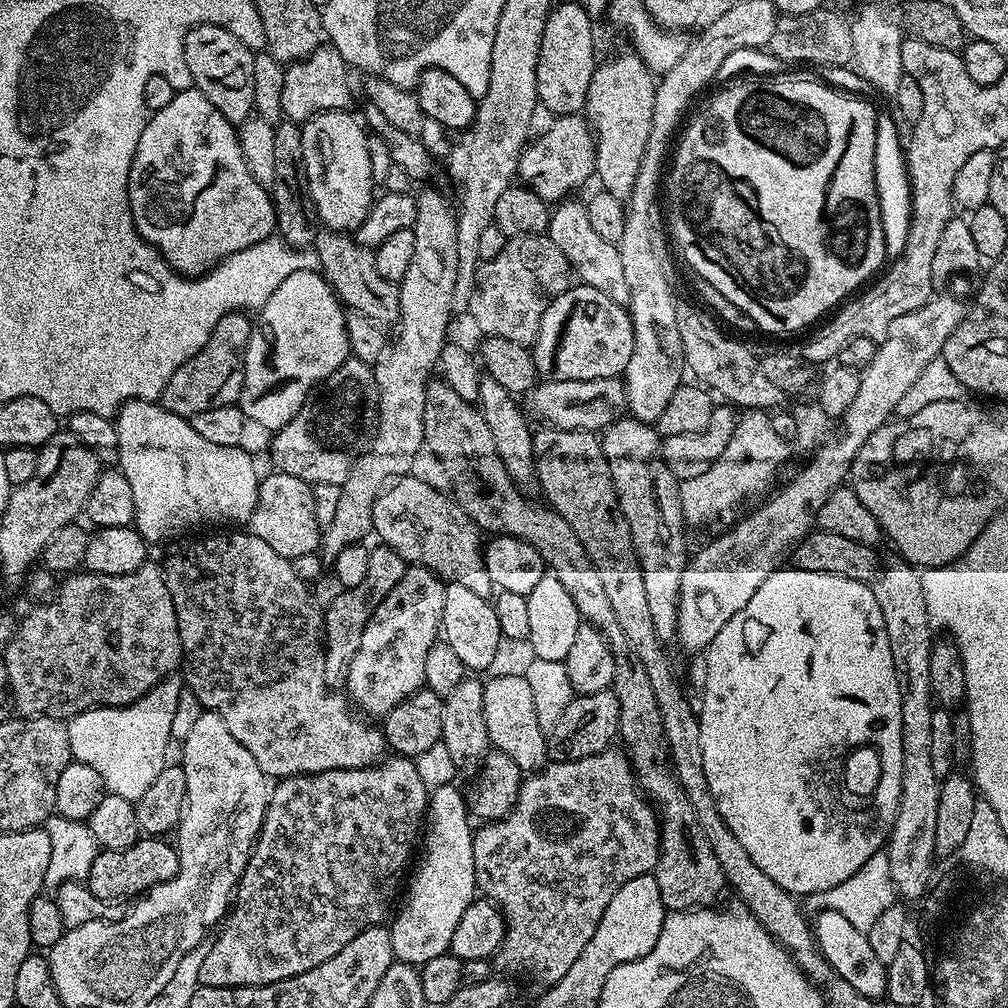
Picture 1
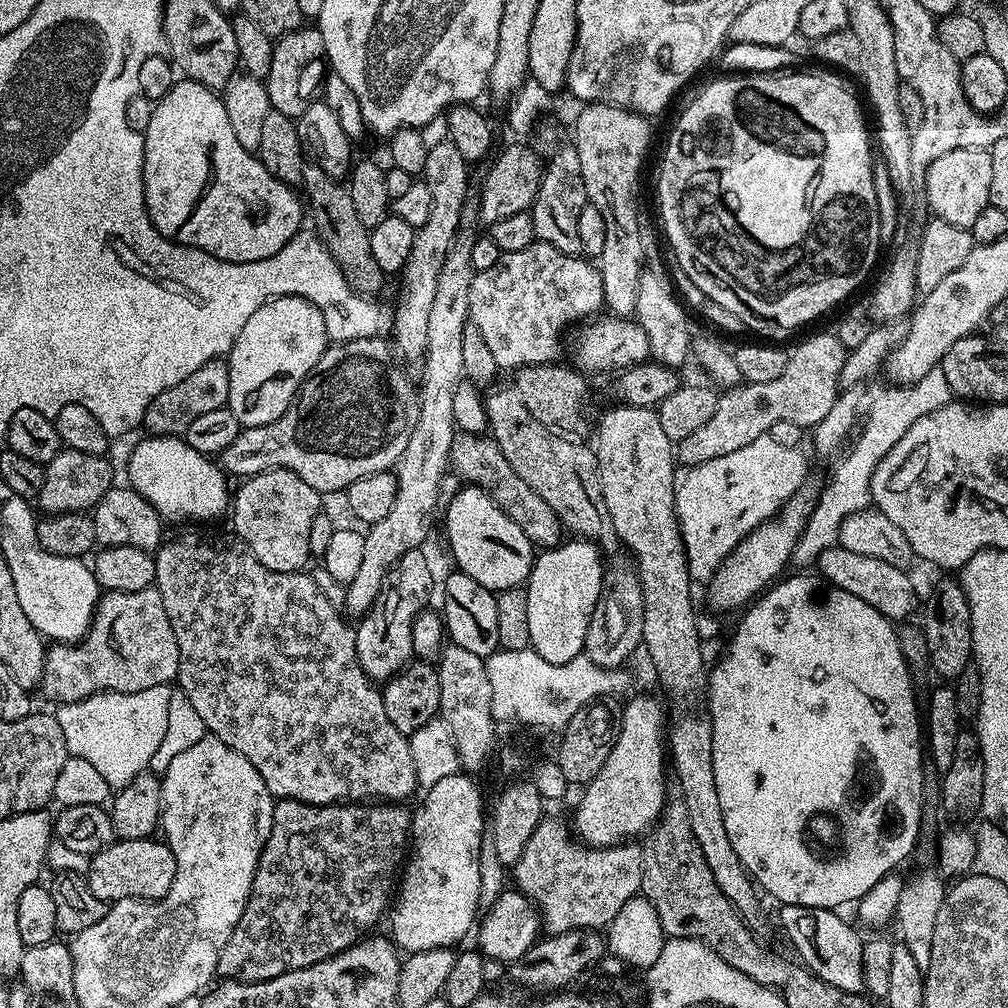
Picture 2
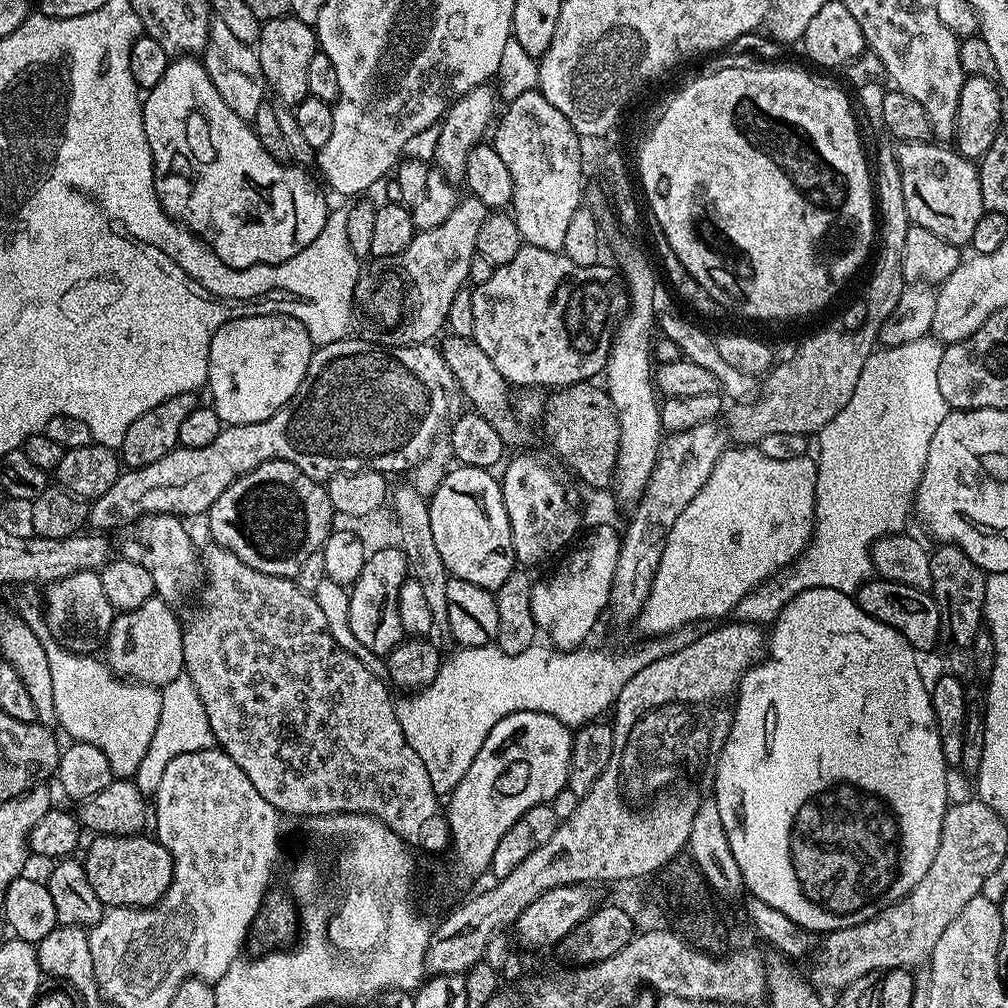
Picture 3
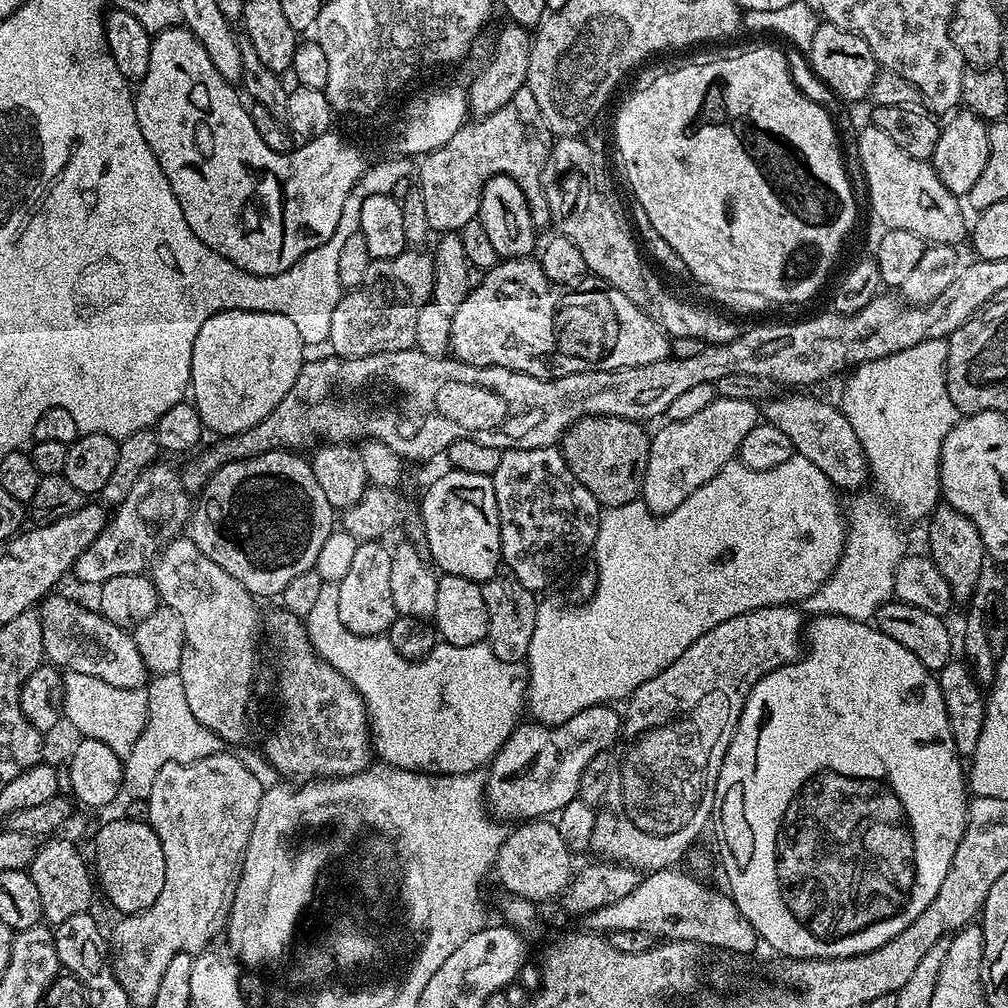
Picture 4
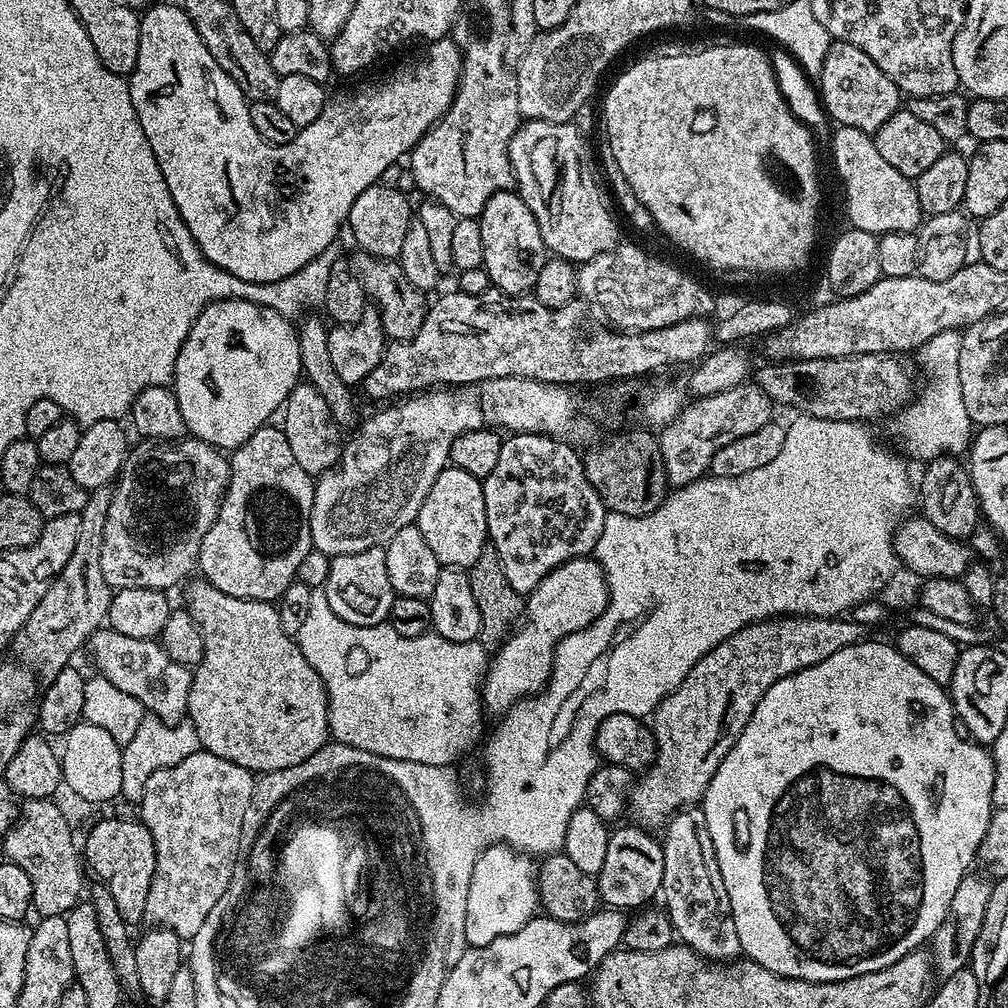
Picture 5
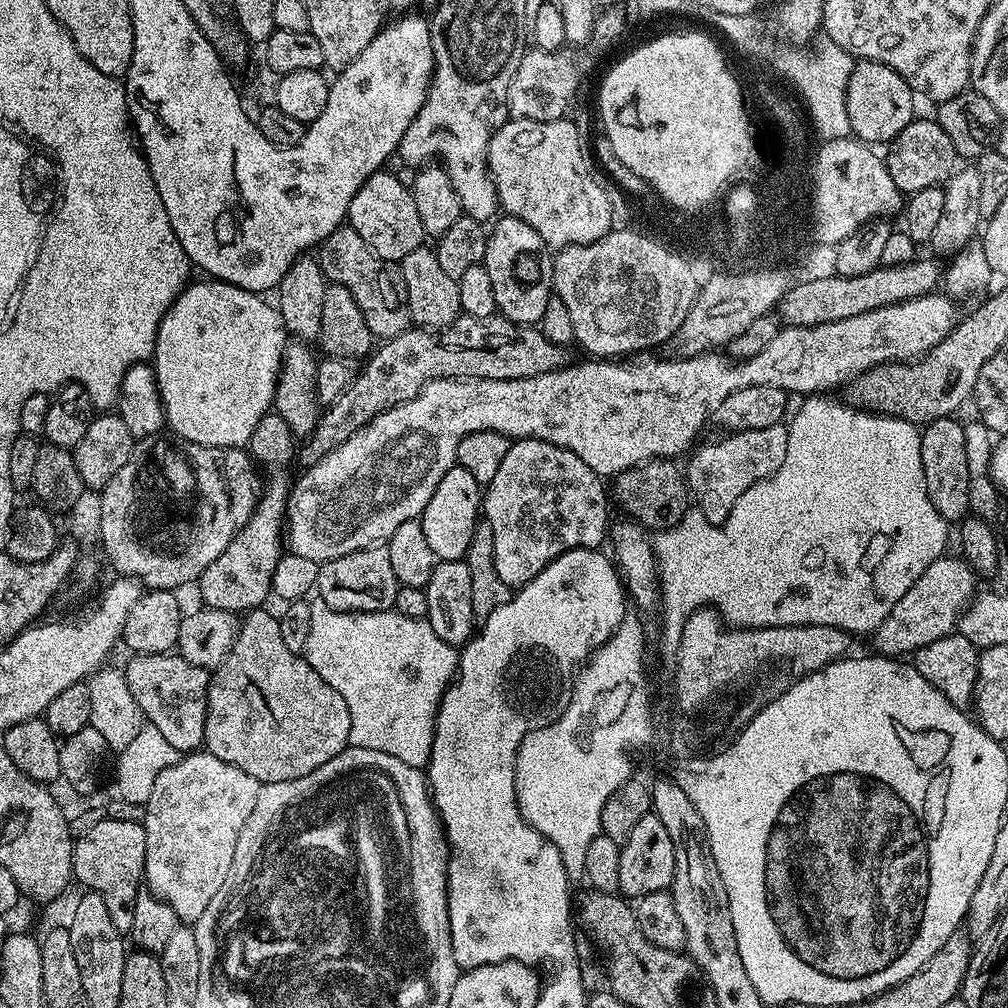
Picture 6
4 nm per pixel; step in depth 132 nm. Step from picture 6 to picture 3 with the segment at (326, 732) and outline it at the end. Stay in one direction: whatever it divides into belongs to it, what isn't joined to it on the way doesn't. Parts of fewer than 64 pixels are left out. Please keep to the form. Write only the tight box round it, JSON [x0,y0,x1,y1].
[114,514,202,606]

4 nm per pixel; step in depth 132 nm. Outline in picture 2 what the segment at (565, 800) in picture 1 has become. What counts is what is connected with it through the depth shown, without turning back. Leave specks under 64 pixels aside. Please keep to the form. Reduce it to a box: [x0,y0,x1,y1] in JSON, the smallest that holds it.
[514,818,644,936]

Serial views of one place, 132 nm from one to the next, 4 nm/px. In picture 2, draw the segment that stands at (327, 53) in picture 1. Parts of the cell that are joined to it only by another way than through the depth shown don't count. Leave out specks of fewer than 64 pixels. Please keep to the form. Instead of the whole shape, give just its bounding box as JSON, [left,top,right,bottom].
[266,26,326,118]

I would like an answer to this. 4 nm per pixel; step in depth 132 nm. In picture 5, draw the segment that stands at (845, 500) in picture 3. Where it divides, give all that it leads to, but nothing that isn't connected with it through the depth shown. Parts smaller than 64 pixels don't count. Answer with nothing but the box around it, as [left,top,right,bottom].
[894,330,974,458]

